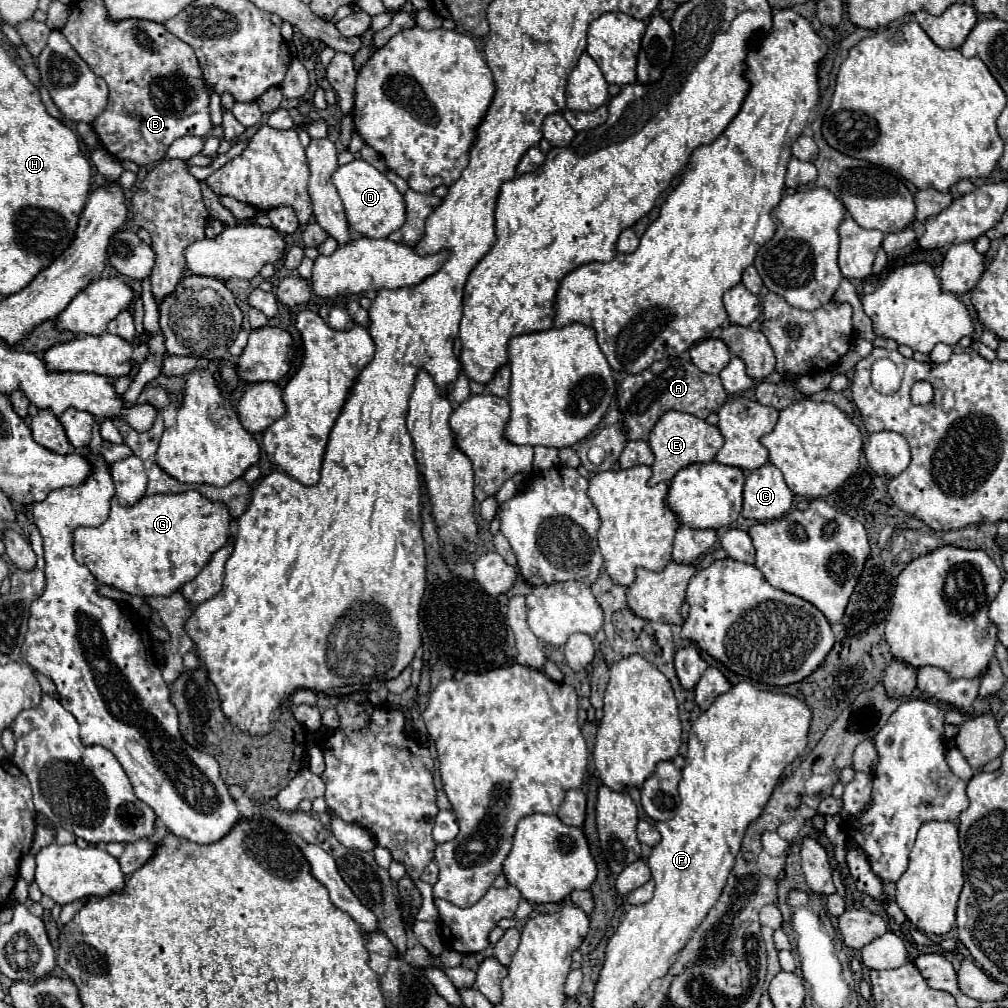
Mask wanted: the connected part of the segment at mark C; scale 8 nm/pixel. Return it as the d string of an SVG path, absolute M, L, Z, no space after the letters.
M767 462L749 472L743 490L741 514L757 522L775 520L793 508L793 500L795 494L785 484L781 470Z

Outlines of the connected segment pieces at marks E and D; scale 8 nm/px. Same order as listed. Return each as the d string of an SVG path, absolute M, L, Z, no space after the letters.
M669 410L665 412L665 416L661 416L661 420L655 424L649 444L651 450L655 454L655 462L651 466L653 476L649 480L651 486L659 484L659 482L669 482L683 466L689 466L693 462L711 462L715 460L719 448L723 446L723 436L719 432L717 426L693 416L693 414L683 414L677 410Z
M357 158L345 166L339 166L333 174L333 184L343 200L349 226L359 234L369 238L387 238L391 232L399 230L405 224L405 200L403 194L395 188L395 184L381 174L369 162Z

